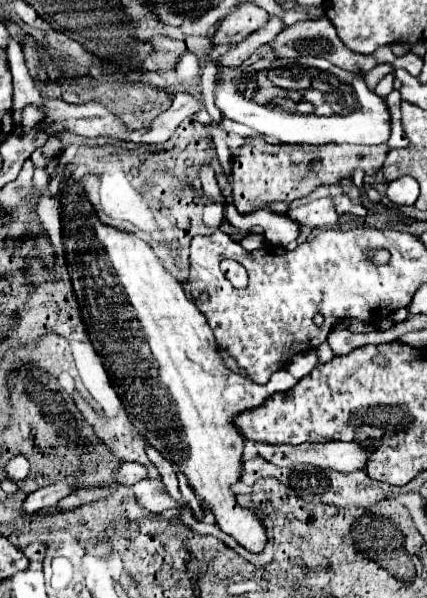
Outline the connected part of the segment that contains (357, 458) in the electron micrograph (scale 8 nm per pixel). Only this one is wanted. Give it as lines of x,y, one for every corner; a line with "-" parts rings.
325,441
325,443
305,443
305,445
269,445
269,443
257,443
257,451
263,459
271,461
279,467
293,467
293,465
313,465
319,469
335,469
341,473
351,473
365,467
365,461
369,459
369,453
377,449
375,441

